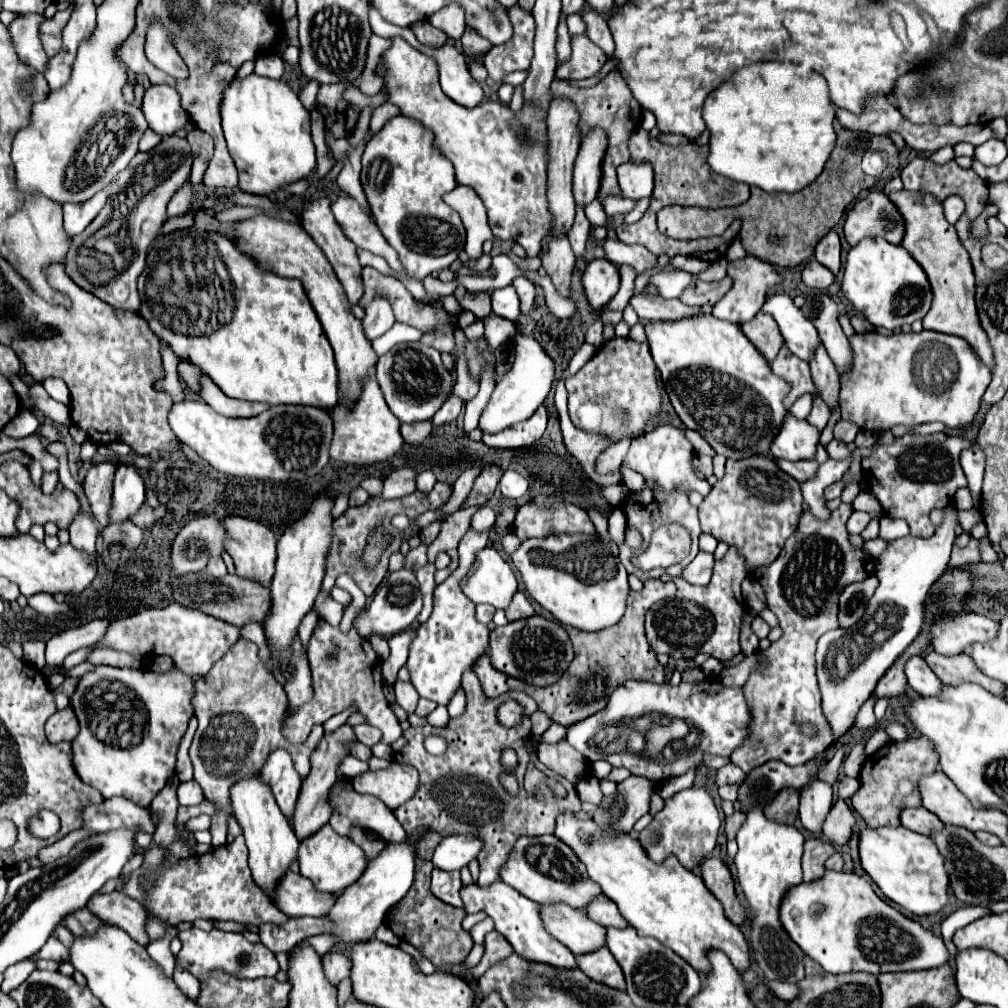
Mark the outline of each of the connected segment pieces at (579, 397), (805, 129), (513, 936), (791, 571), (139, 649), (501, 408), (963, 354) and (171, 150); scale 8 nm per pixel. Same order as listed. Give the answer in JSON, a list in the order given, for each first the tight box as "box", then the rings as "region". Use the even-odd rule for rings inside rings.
[{"box":[566,339,660,441],"region":[[[610,339],[574,377],[566,379],[572,423],[584,431],[612,431],[618,441],[628,433],[638,437],[650,417],[660,411],[660,391],[654,373],[656,367],[646,343]]]},{"box":[704,61,834,193],"region":[[[760,61],[742,67],[722,83],[704,103],[704,121],[710,131],[708,165],[714,173],[728,179],[760,187],[764,191],[796,193],[808,187],[824,169],[834,149],[834,107],[828,97],[828,85],[816,71],[804,71],[798,63]]]},{"box":[460,881,576,967],"region":[[[496,881],[488,887],[480,887],[478,883],[470,883],[460,889],[460,895],[464,901],[464,909],[468,913],[478,913],[478,911],[488,913],[488,917],[492,917],[496,923],[496,931],[500,935],[504,935],[508,939],[508,943],[512,945],[512,949],[518,955],[522,955],[524,959],[550,963],[554,967],[576,967],[576,959],[574,959],[572,951],[568,951],[568,947],[564,947],[556,939],[552,939],[552,935],[548,935],[544,931],[542,921],[538,917],[538,903],[526,899],[510,885],[506,885],[502,881]]]},{"box":[730,503,876,773],"region":[[[842,503],[826,521],[820,521],[804,509],[800,525],[788,537],[784,551],[780,551],[770,567],[758,567],[752,573],[766,589],[768,609],[778,617],[784,635],[764,651],[768,667],[754,671],[744,685],[744,695],[752,707],[752,733],[750,739],[730,755],[732,763],[744,773],[750,773],[770,759],[784,761],[786,765],[802,765],[832,743],[832,731],[820,709],[814,663],[816,641],[824,631],[838,627],[836,611],[842,589],[854,581],[866,579],[876,567],[874,557],[850,543],[846,521],[852,511],[852,505]],[[802,723],[816,729],[814,737],[806,737],[800,731]]]},{"box":[63,603,240,677],"region":[[[170,603],[164,609],[148,609],[138,615],[112,621],[106,635],[98,643],[68,655],[63,662],[63,667],[71,669],[86,661],[90,651],[96,647],[110,647],[114,651],[126,651],[130,655],[150,655],[150,653],[168,655],[174,661],[174,665],[180,671],[184,671],[188,677],[206,675],[212,669],[212,665],[238,641],[240,637],[238,631],[240,631],[238,627],[230,623],[222,623],[220,619],[212,619],[202,611],[186,609],[178,603]]]},{"box":[478,335,556,433],"region":[[[516,335],[514,337],[514,365],[504,377],[498,379],[496,389],[490,397],[490,403],[482,411],[478,427],[482,431],[496,433],[514,423],[528,419],[548,397],[552,383],[554,383],[554,373],[556,373],[556,365],[552,357],[546,353],[546,349],[538,343],[538,339],[532,335]]]},{"box":[840,331,990,431],"region":[[[920,331],[920,333],[864,333],[852,335],[850,345],[854,351],[854,369],[850,375],[842,375],[840,379],[840,407],[842,419],[856,423],[862,431],[888,431],[894,425],[920,425],[940,421],[946,427],[960,427],[974,419],[982,395],[990,383],[990,369],[982,363],[982,359],[968,347],[968,341],[946,335],[938,331]]]},{"box":[66,135,192,313],"region":[[[176,135],[164,137],[160,145],[156,145],[148,153],[138,153],[130,165],[118,175],[118,179],[110,185],[110,197],[104,205],[104,209],[98,213],[98,217],[76,237],[72,237],[70,251],[66,255],[66,273],[72,277],[72,281],[96,295],[98,299],[110,303],[116,309],[130,309],[138,313],[140,297],[136,289],[136,279],[144,269],[144,259],[150,243],[160,233],[160,227],[166,223],[166,205],[174,191],[188,179],[192,167],[192,153],[186,139],[180,139]]]}]

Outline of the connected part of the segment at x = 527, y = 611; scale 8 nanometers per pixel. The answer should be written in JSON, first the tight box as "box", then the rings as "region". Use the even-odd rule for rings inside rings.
{"box":[506,591,534,621],"region":[[[518,591],[518,593],[512,597],[512,603],[506,607],[506,617],[508,617],[508,621],[532,617],[532,615],[534,615],[534,609],[532,609],[530,601],[526,599],[524,593]]]}

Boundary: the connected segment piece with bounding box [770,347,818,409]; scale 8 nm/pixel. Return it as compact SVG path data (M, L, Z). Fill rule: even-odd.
M782 347L778 357L774 359L774 363L770 365L772 367L772 373L778 375L780 379L784 379L788 385L790 385L790 391L788 395L784 397L784 407L790 409L792 403L802 397L804 393L810 393L810 395L816 395L818 389L810 377L810 367L806 361L798 359L796 355L792 355L788 351L788 347Z

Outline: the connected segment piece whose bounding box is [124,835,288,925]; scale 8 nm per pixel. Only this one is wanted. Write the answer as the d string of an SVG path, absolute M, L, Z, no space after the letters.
M238 835L232 843L216 847L204 855L194 855L192 859L180 861L176 867L164 871L156 885L150 891L142 891L138 887L138 877L146 871L157 869L163 863L166 850L157 845L152 845L144 853L144 861L138 871L130 875L124 885L124 893L132 899L140 901L152 913L160 915L164 921L178 925L182 921L196 921L196 919L210 919L210 921L236 921L242 925L262 925L262 923L276 923L282 925L288 917L276 909L272 899L254 883L250 869L246 867L248 861L248 847L244 837Z

